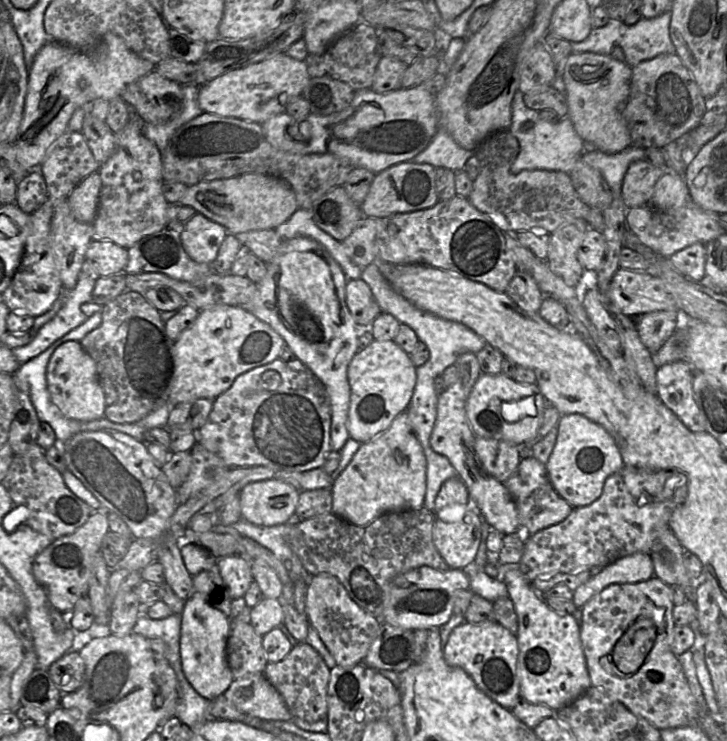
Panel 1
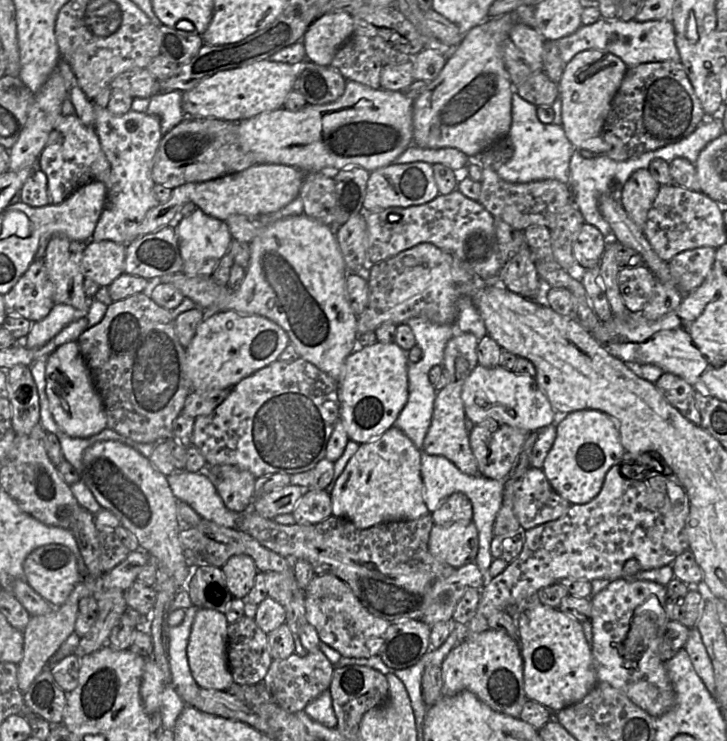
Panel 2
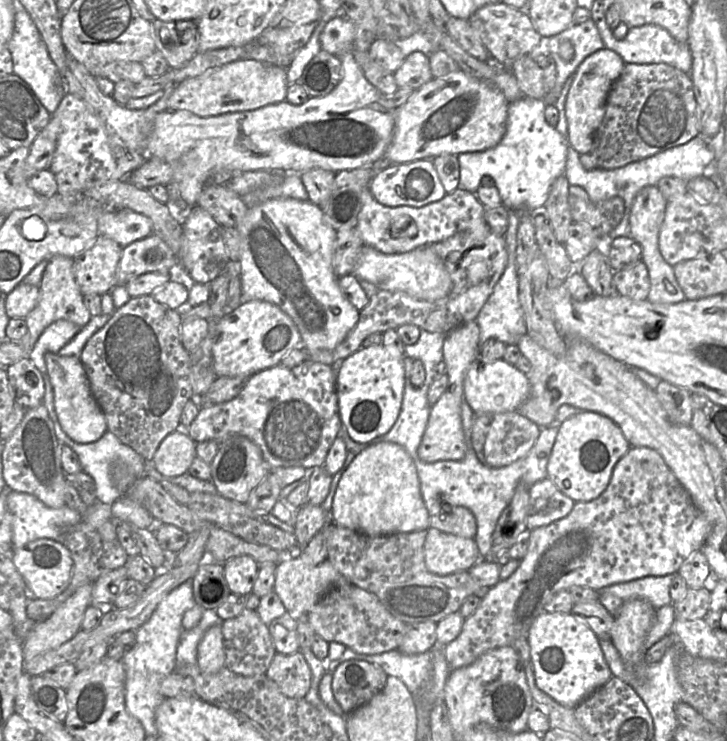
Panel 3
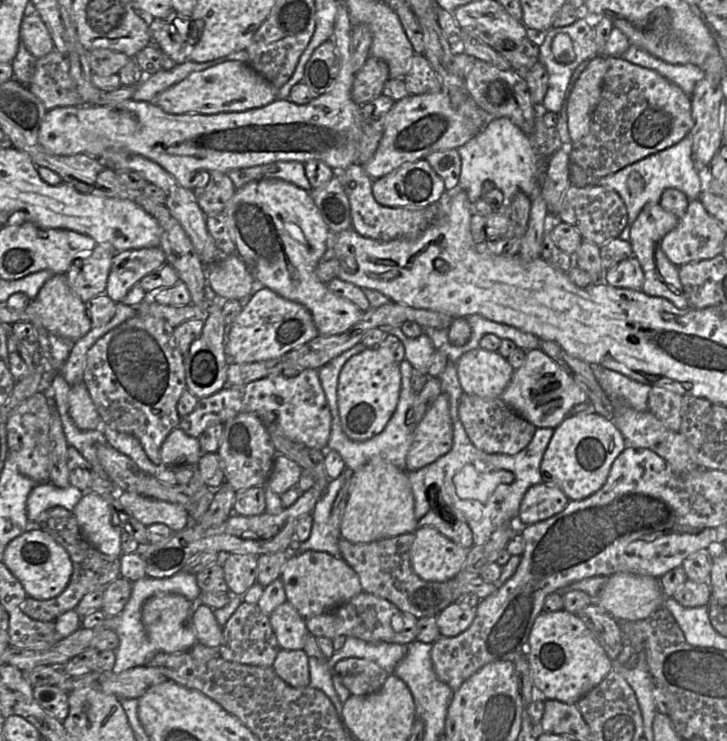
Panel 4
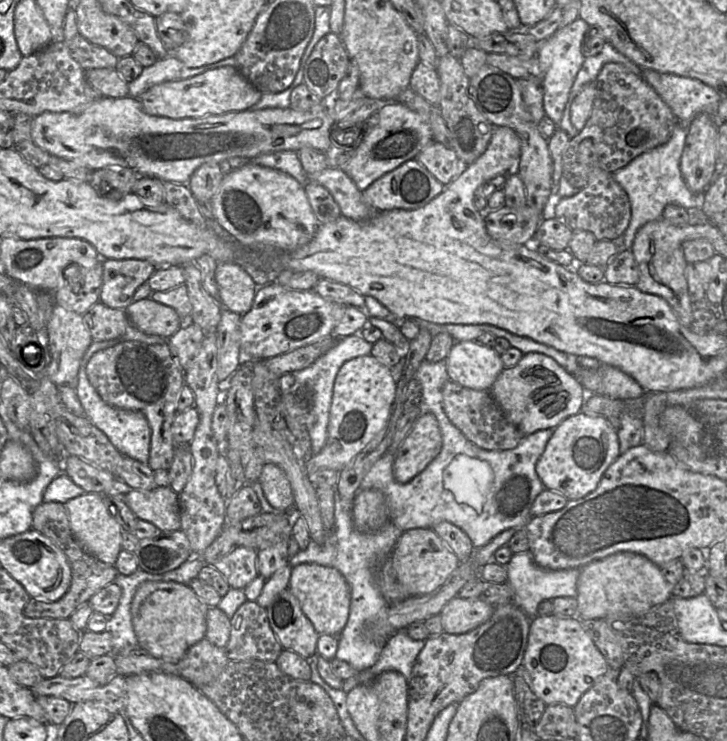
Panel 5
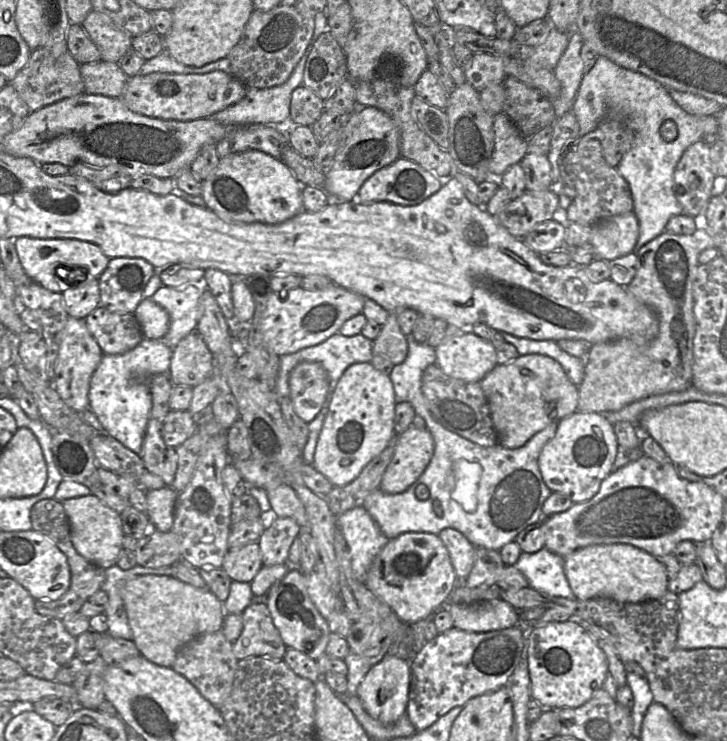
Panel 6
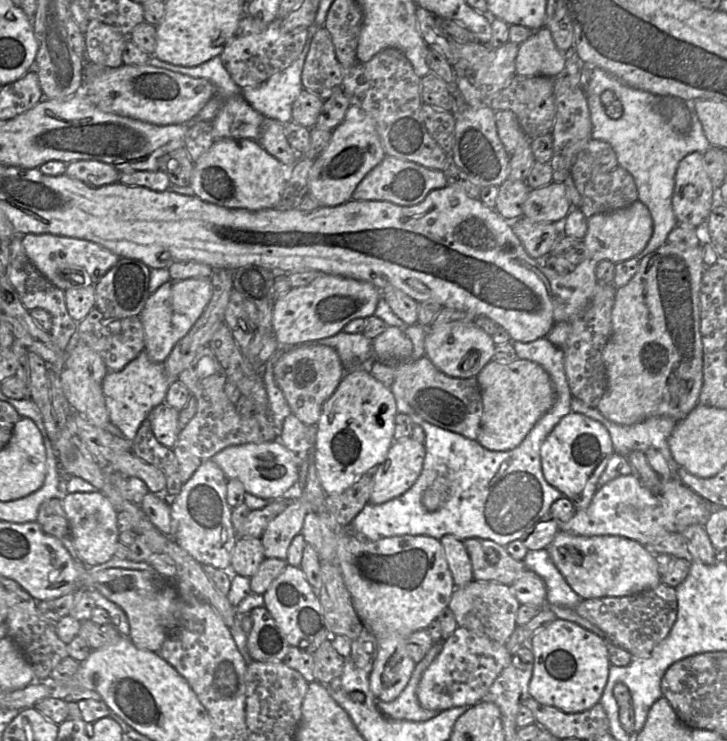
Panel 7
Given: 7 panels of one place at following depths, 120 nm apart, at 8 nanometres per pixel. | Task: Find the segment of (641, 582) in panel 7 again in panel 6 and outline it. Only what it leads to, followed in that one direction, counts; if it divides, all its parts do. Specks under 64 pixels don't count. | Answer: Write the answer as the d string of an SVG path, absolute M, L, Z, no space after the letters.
M595 544L564 557L567 581L579 600L608 597L620 602L639 603L662 597L668 589L665 570L652 554L630 544Z

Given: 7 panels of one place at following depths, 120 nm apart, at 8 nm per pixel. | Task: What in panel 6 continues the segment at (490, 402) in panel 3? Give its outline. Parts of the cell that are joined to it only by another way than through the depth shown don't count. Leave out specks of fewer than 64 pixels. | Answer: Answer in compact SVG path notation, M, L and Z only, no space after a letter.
M472 328L434 349L438 367L446 375L467 382L480 382L498 364L492 342L475 335Z

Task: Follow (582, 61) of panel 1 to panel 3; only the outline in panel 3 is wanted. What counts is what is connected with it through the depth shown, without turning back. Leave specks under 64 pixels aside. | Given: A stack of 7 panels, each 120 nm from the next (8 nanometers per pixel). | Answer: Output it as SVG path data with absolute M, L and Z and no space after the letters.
M606 47L586 57L574 73L574 79L565 101L568 143L580 155L590 153L594 135L600 126L606 109L608 94L619 78L625 62L615 51Z

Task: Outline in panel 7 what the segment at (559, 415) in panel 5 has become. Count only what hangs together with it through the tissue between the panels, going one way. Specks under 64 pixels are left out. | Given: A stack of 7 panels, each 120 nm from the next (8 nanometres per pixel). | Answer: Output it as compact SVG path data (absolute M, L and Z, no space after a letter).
M516 358L511 362L492 359L476 376L482 397L478 442L485 448L507 451L517 447L537 421L553 406L555 390L539 364Z

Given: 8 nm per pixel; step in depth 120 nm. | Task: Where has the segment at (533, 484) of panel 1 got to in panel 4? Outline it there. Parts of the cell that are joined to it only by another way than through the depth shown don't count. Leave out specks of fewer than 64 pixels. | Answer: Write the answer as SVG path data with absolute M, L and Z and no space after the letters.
M541 482L527 490L521 502L518 519L525 526L546 520L562 512L569 501L558 487Z

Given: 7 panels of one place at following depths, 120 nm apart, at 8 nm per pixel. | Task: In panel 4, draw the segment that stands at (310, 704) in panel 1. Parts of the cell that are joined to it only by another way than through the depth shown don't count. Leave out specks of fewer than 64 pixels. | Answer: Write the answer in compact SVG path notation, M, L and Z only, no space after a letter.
M280 649L273 669L277 675L288 685L294 688L307 687L310 682L309 663L306 652L303 649Z

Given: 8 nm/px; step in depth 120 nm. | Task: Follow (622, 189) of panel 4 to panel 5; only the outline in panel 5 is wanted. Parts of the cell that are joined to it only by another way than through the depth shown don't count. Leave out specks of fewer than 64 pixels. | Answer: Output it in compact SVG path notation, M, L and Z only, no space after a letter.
M678 124L668 142L637 156L625 167L613 173L614 180L625 190L631 204L629 227L618 239L623 249L631 250L637 231L647 222L662 218L667 205L676 204L686 210L701 210L702 194L694 194L689 190L680 170L687 135L687 127Z

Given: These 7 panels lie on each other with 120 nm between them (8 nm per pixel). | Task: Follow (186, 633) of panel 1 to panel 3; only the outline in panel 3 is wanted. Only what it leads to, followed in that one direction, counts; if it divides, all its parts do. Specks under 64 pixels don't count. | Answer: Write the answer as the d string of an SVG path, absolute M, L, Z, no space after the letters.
M222 626L206 630L197 647L197 665L204 673L213 674L225 666Z

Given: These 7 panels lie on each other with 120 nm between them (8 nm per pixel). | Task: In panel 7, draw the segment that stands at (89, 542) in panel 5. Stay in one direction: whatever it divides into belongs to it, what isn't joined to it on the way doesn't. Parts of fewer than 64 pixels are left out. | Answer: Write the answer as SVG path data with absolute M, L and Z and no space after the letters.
M101 491L64 493L61 497L71 539L79 562L95 566L109 561L115 552L120 532L117 529L117 510Z

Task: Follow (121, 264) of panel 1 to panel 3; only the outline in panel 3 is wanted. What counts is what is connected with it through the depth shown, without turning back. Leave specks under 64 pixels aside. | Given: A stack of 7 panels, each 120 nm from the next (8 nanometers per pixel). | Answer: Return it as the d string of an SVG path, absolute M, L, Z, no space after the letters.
M99 235L95 241L74 258L74 275L82 294L110 293L115 287L115 277L123 247L113 239Z

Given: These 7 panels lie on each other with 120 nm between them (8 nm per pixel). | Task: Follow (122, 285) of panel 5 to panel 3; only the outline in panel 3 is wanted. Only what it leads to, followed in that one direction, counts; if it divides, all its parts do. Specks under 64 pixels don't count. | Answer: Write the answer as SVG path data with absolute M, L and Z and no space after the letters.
M152 233L123 247L115 286L125 285L131 279L148 272L169 273L177 263L177 255L160 237Z

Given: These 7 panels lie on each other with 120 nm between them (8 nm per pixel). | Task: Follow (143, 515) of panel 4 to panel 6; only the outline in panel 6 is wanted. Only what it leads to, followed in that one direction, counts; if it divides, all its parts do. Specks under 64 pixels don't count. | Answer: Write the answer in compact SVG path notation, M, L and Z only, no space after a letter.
M171 486L146 492L146 514L154 529L169 532L174 522L174 508L178 493Z

